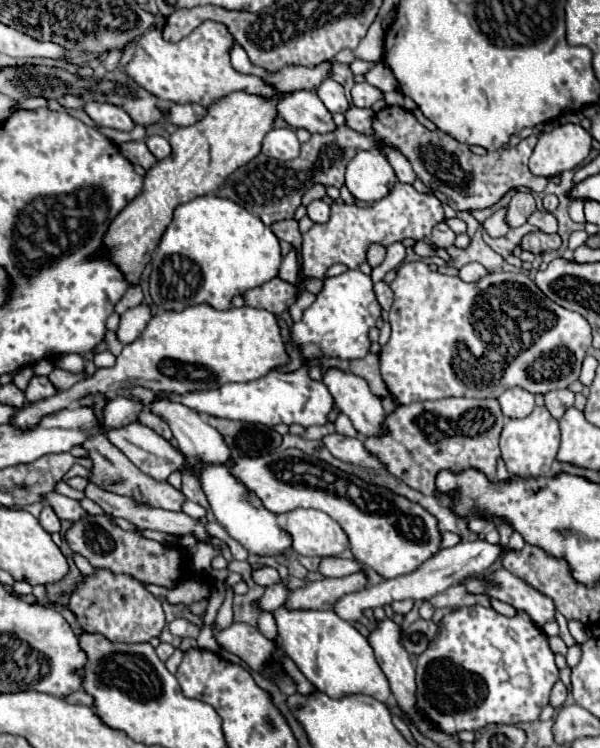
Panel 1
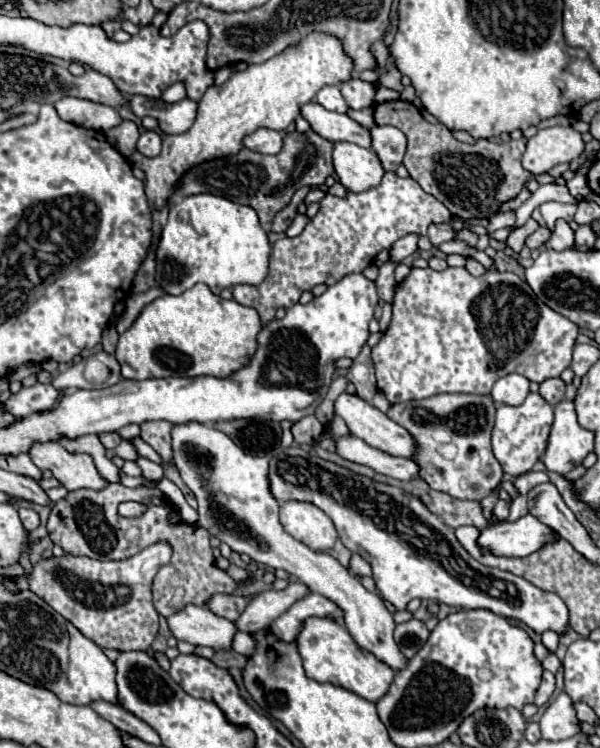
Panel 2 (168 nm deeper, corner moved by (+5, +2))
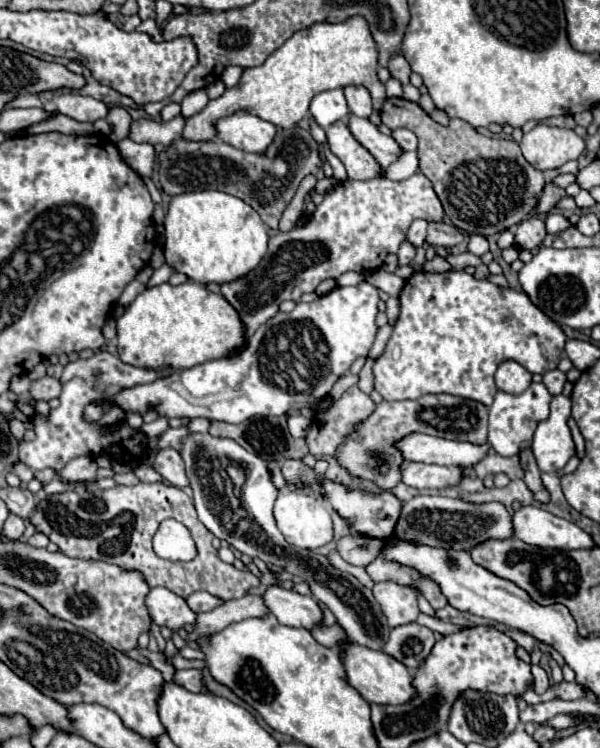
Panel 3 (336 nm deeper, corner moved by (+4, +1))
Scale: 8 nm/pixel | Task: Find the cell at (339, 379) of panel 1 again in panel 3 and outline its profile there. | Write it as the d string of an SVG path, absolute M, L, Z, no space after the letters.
M407 434L393 444L405 460L439 464L439 466L469 466L483 460L489 452L489 444L473 446L469 442L455 442L427 434Z

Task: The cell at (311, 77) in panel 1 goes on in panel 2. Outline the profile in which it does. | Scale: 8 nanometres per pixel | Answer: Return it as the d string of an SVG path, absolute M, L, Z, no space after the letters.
M314 31L314 33L306 35L304 39L300 39L296 45L286 47L282 53L278 53L272 59L268 59L266 63L248 65L244 71L232 73L230 79L224 85L220 85L220 87L208 87L206 93L204 93L204 97L198 103L196 121L194 121L194 125L186 133L164 135L162 153L158 157L146 159L140 153L132 153L130 163L134 167L142 169L144 173L148 173L148 177L146 177L144 183L146 183L146 193L148 193L150 205L156 207L156 209L160 209L168 201L168 197L174 193L178 177L182 177L182 173L190 165L198 165L198 163L214 159L214 157L226 157L226 155L238 153L238 149L242 149L242 137L246 133L252 133L258 127L272 127L274 131L284 131L290 123L294 123L300 117L300 107L304 103L312 101L316 97L316 93L324 85L344 83L344 81L352 79L352 71L354 71L354 63L346 55L342 41L338 37L334 37L334 35Z

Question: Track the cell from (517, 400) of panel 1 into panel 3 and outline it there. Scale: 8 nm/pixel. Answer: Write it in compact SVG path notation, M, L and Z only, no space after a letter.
M503 362L495 372L495 384L507 394L523 394L531 384L531 374L517 362Z

